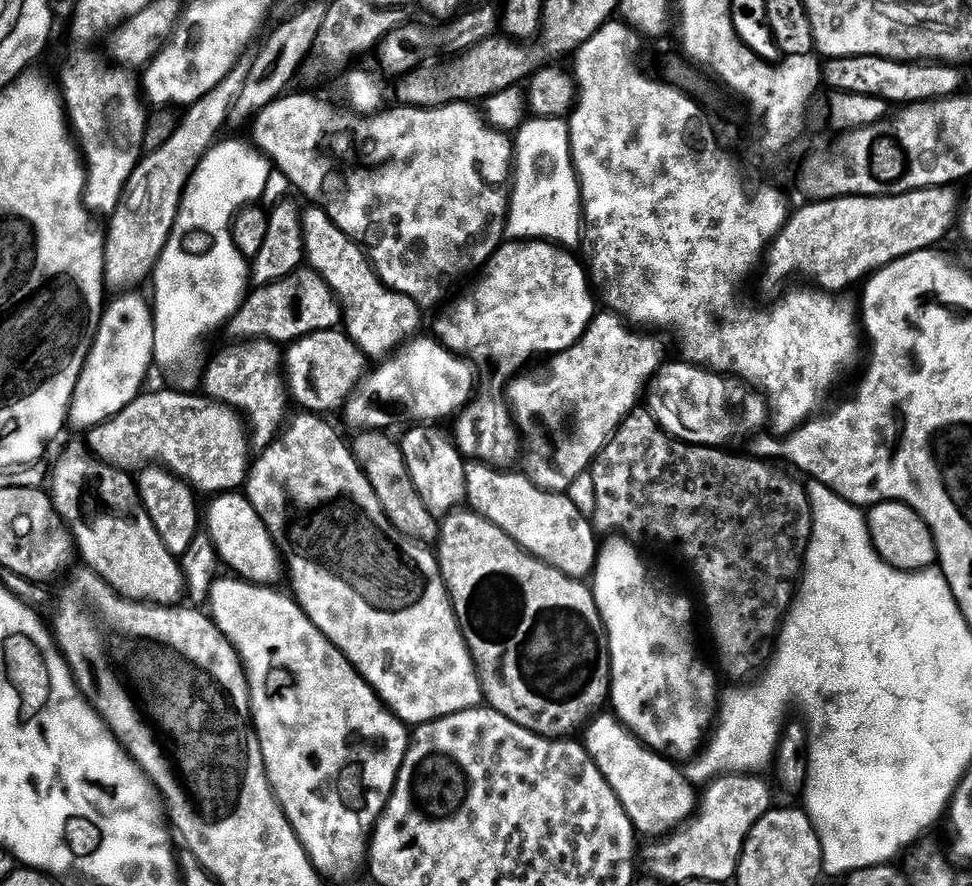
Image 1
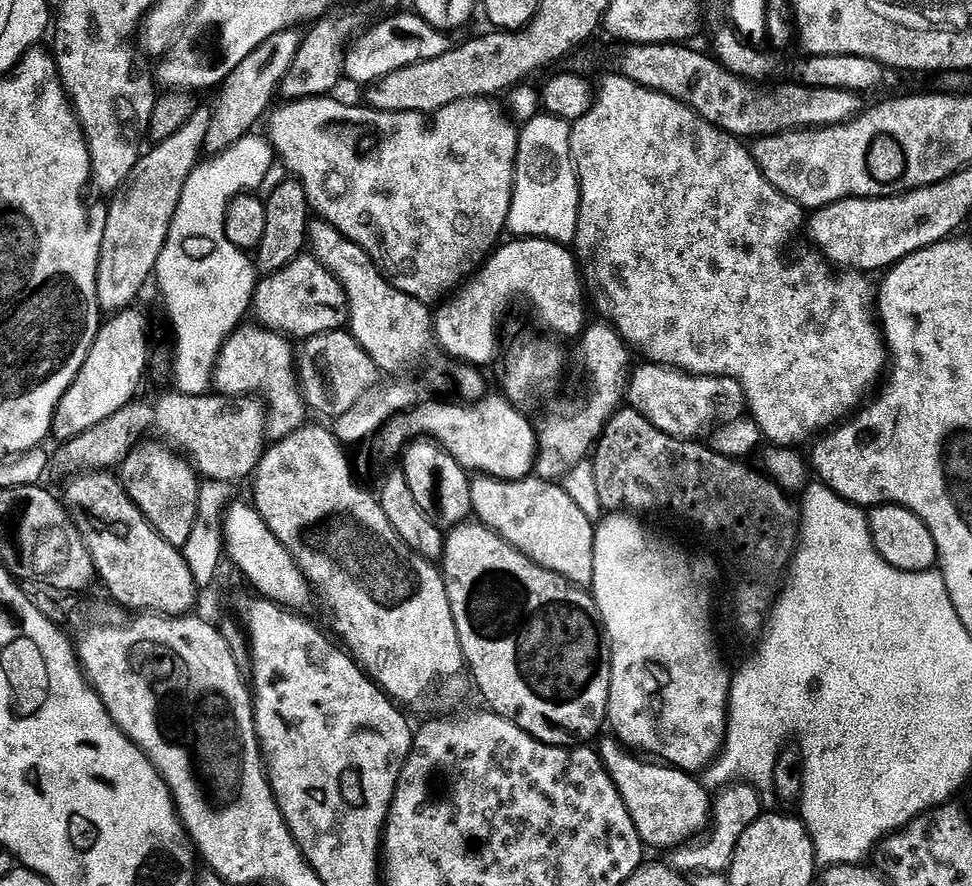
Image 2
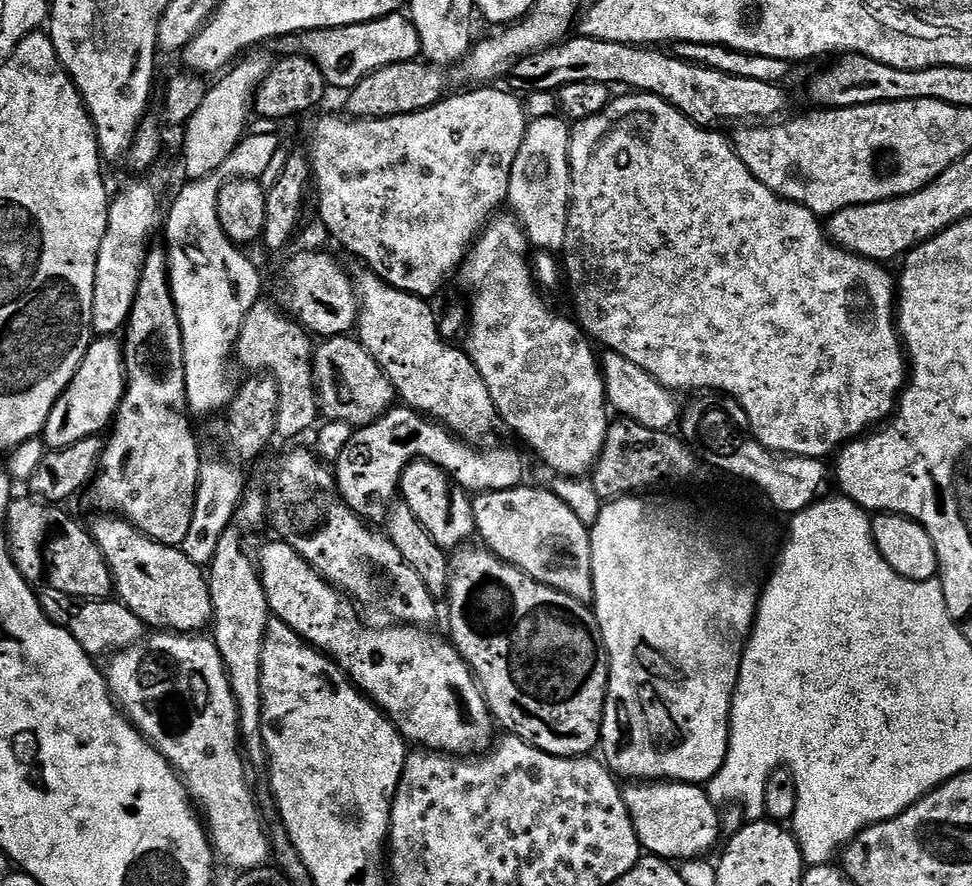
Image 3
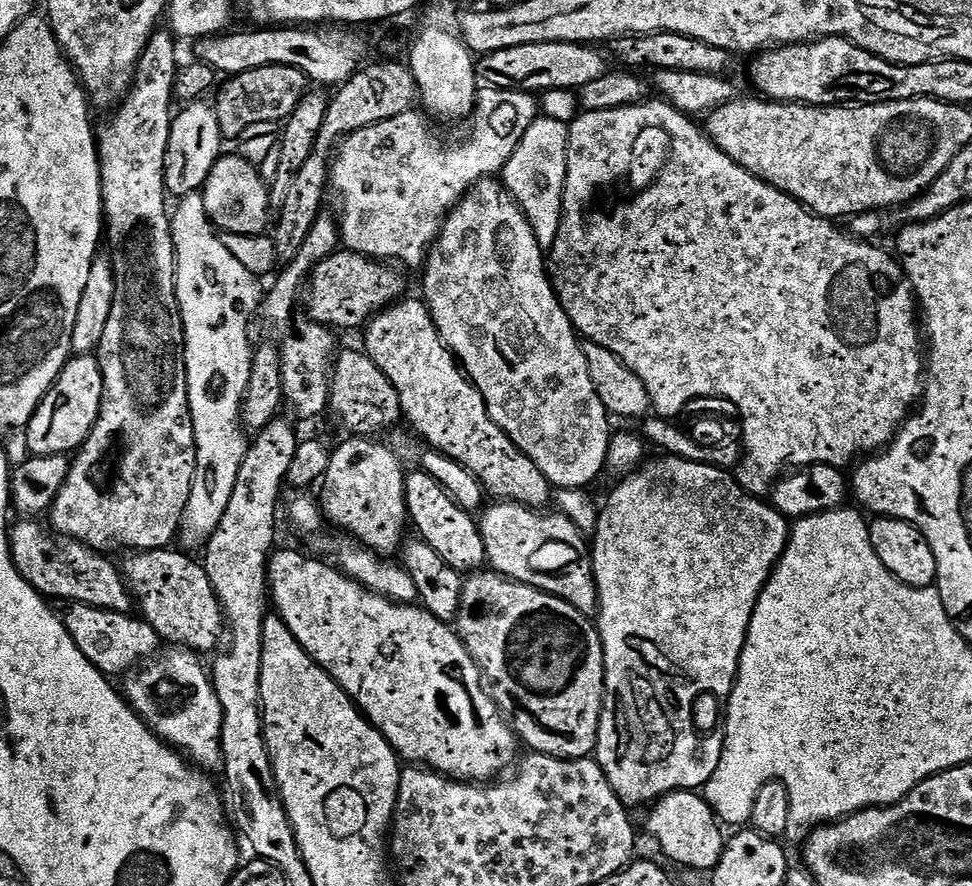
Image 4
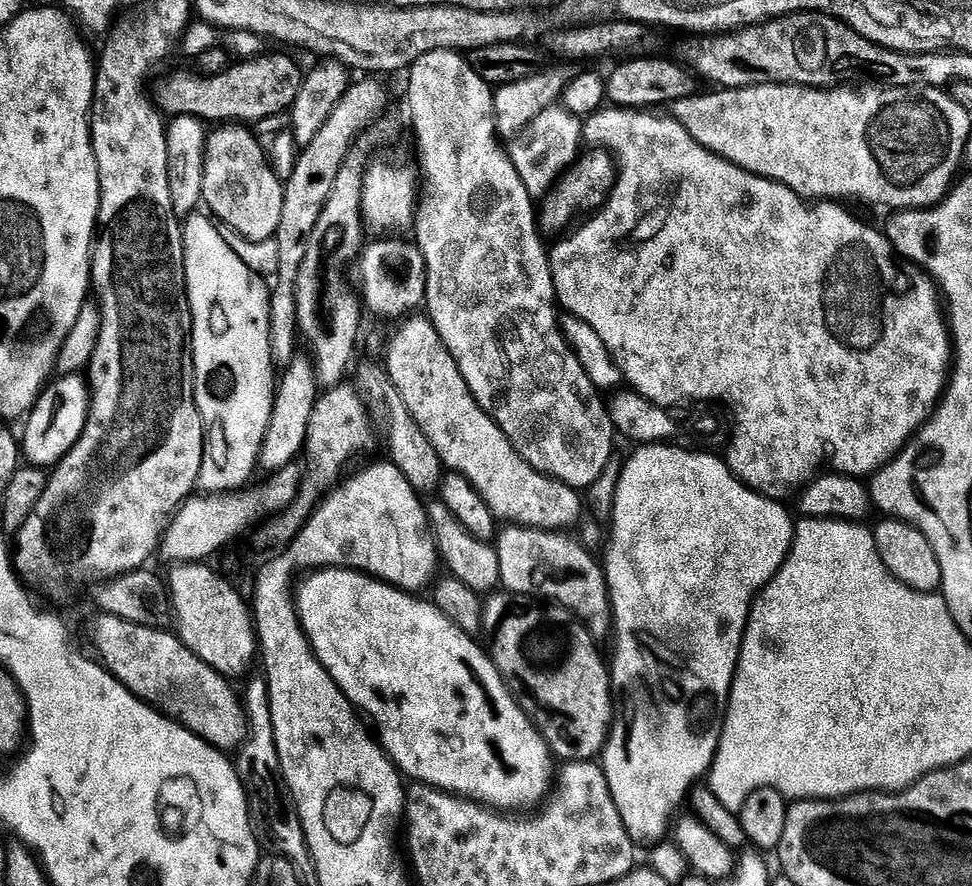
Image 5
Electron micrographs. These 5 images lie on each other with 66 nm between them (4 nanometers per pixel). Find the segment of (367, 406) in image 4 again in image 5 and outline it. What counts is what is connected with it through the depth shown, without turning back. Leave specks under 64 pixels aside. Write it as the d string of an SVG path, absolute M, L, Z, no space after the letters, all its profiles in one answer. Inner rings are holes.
M364 364L358 370L358 382L356 381L359 391L364 398L374 404L374 402L384 402L384 418L388 426L386 430L386 444L390 460L395 464L398 470L410 482L410 486L421 494L427 494L441 487L442 481L446 475L444 463L438 458L438 450L430 446L430 440L422 433L421 427L414 422L413 416L406 409L406 402L398 393L397 388L387 374L387 371L381 365Z

